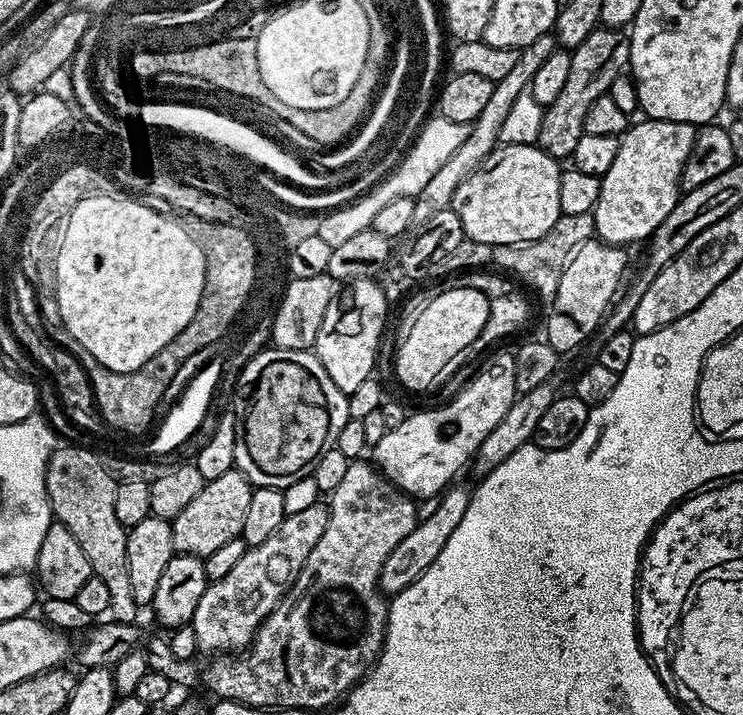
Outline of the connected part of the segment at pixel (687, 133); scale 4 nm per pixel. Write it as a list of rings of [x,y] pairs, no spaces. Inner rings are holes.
[[[647,118],[641,121],[641,124],[633,123],[620,137],[618,155],[610,165],[610,170],[606,170],[606,174],[600,177],[598,202],[592,217],[596,223],[596,236],[605,244],[629,246],[628,244],[636,244],[639,240],[647,241],[654,229],[666,218],[666,214],[674,210],[682,195],[680,175],[682,166],[686,166],[686,158],[690,158],[690,150],[694,146],[694,138],[698,131],[697,125]]]

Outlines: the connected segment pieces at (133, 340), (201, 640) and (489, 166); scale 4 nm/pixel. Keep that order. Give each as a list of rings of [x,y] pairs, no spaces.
[[[97,194],[90,198],[80,198],[78,206],[70,214],[70,222],[66,222],[66,230],[62,234],[62,242],[58,250],[56,259],[56,297],[58,298],[58,310],[62,310],[62,322],[64,323],[64,332],[71,339],[77,340],[102,366],[106,366],[115,372],[133,372],[142,367],[170,338],[174,338],[194,318],[198,310],[198,302],[202,298],[204,289],[204,255],[200,249],[200,244],[184,228],[179,219],[171,220],[168,216],[163,216],[160,212],[155,212],[143,199],[127,200],[124,196],[112,196],[113,194]]]
[[[317,502],[299,514],[290,514],[282,522],[282,526],[278,526],[278,530],[274,530],[274,534],[266,538],[266,542],[245,547],[242,559],[223,578],[208,583],[197,608],[194,609],[194,618],[191,623],[194,638],[198,638],[198,649],[201,653],[239,654],[251,644],[262,622],[280,605],[280,599],[288,591],[290,582],[296,579],[306,558],[310,558],[310,550],[318,546],[318,538],[322,538],[327,521],[328,505],[324,502]]]
[[[536,144],[497,146],[454,190],[451,207],[458,214],[458,222],[462,222],[465,237],[473,245],[495,246],[545,236],[562,215],[558,206],[561,171],[558,161]]]

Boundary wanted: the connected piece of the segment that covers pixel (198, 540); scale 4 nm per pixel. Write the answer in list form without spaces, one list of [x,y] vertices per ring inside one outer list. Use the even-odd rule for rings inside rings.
[[[235,466],[219,478],[207,481],[202,494],[198,494],[198,498],[194,498],[194,502],[190,502],[190,506],[186,506],[186,510],[182,510],[178,518],[171,520],[173,549],[185,556],[203,558],[214,554],[214,550],[220,549],[224,543],[241,539],[240,531],[250,507],[253,487]]]

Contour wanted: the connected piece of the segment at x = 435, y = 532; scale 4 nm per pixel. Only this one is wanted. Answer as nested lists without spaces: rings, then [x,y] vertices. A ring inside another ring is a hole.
[[[449,487],[440,496],[438,506],[432,509],[430,518],[420,520],[416,528],[410,530],[410,534],[406,534],[406,538],[402,538],[402,542],[398,542],[398,546],[394,546],[390,558],[386,558],[386,562],[382,566],[381,592],[389,597],[398,595],[402,590],[406,590],[406,586],[410,586],[410,582],[419,578],[426,570],[426,566],[430,566],[434,562],[434,558],[438,558],[438,554],[442,554],[442,546],[446,546],[450,534],[454,534],[454,530],[458,530],[458,522],[462,522],[462,514],[466,514],[468,509],[469,489],[456,487]]]

